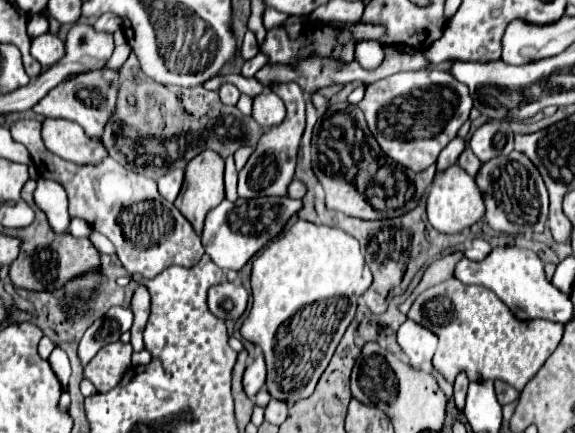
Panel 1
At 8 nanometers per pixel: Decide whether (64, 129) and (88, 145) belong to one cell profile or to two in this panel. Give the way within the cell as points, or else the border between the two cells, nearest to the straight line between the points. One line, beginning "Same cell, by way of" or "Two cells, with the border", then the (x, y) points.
Same cell, by way of (76, 140)

